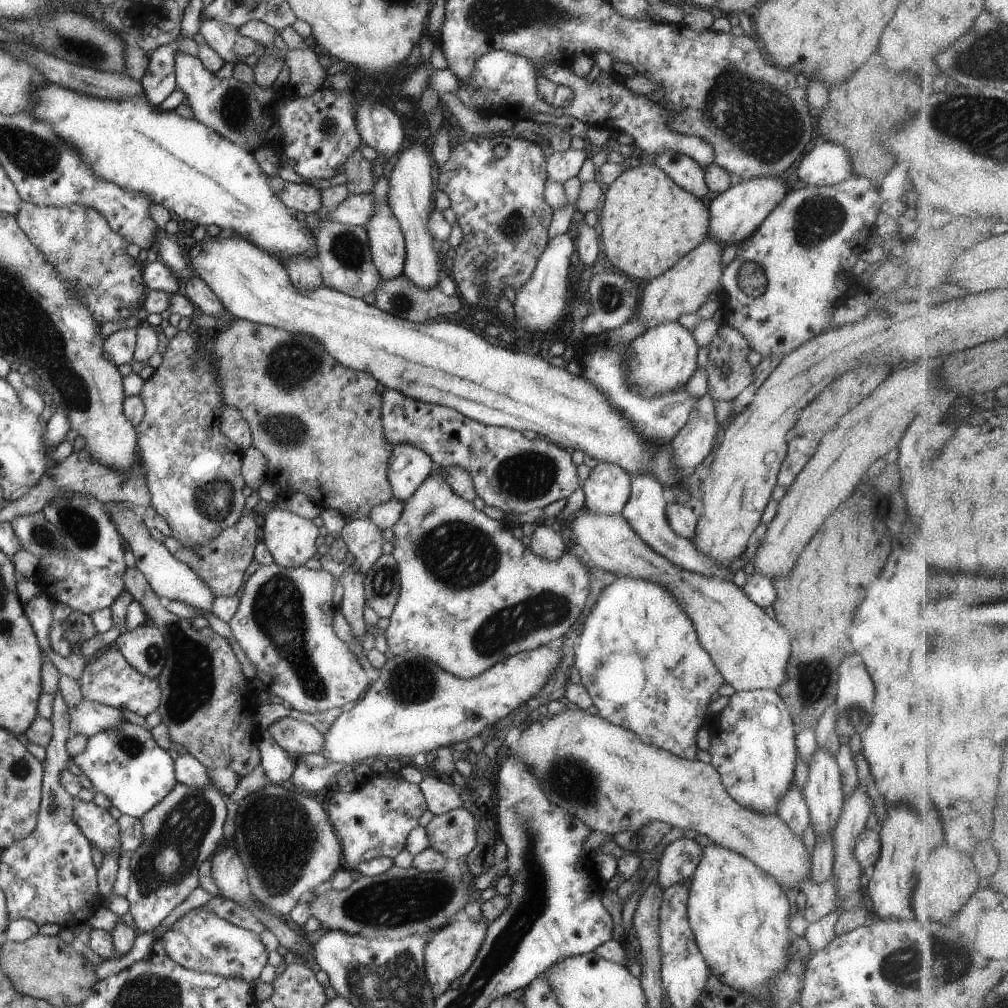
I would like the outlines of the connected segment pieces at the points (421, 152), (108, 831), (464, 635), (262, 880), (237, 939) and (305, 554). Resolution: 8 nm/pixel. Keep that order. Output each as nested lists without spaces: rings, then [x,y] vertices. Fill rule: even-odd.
[[[413,142],[398,156],[398,162],[390,174],[390,190],[388,200],[392,206],[392,212],[405,237],[406,259],[403,274],[410,278],[418,288],[435,288],[442,280],[440,271],[441,260],[439,252],[433,248],[433,237],[430,235],[428,222],[430,220],[430,206],[432,206],[432,152],[428,149],[428,143]]]
[[[74,797],[74,822],[90,843],[104,854],[121,848],[118,822],[110,816],[108,810],[96,806],[93,801],[84,802]]]
[[[433,471],[420,484],[420,488],[404,503],[403,510],[404,512],[392,527],[394,531],[392,556],[398,564],[401,590],[392,615],[388,618],[390,624],[384,632],[386,640],[388,640],[388,649],[394,654],[399,655],[402,652],[410,651],[418,652],[422,656],[426,656],[428,660],[432,660],[436,666],[440,666],[440,670],[444,670],[444,672],[448,672],[456,678],[470,680],[470,678],[476,678],[478,674],[482,674],[482,672],[492,668],[494,664],[508,658],[508,656],[548,645],[550,640],[566,634],[570,630],[570,626],[578,620],[590,593],[590,572],[582,564],[585,558],[578,551],[575,551],[574,554],[565,553],[564,556],[560,556],[558,560],[552,560],[552,562],[536,556],[529,546],[527,547],[521,540],[514,538],[512,527],[509,524],[502,519],[489,518],[484,512],[476,510],[473,502],[468,502],[456,495],[446,484],[446,480],[436,471]]]
[[[270,782],[240,800],[232,846],[246,868],[253,898],[268,912],[287,919],[304,894],[327,886],[343,865],[342,848],[320,796]]]
[[[200,907],[186,912],[160,939],[164,943],[166,955],[183,968],[242,978],[250,984],[259,978],[268,964],[269,952],[261,943],[260,934],[234,926]]]
[[[272,507],[264,520],[264,544],[275,564],[288,569],[304,566],[317,553],[319,530],[312,520]]]

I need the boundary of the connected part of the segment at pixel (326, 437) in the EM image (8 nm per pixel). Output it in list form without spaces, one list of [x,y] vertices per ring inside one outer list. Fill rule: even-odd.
[[[235,319],[232,324],[228,324],[224,330],[219,331],[214,338],[214,354],[212,354],[214,366],[218,374],[219,384],[222,388],[222,401],[224,406],[238,408],[238,412],[244,416],[248,422],[253,435],[253,447],[264,454],[268,462],[267,480],[278,489],[280,498],[287,497],[295,493],[306,494],[308,498],[317,503],[322,508],[334,508],[338,510],[347,521],[355,519],[366,519],[370,517],[370,510],[378,504],[393,499],[390,482],[388,481],[387,469],[388,460],[392,458],[393,448],[384,438],[384,428],[381,423],[382,392],[385,387],[379,384],[370,374],[352,370],[336,362],[324,346],[320,346],[318,340],[309,336],[293,335],[286,330],[273,329],[272,326],[260,326],[248,320]]]

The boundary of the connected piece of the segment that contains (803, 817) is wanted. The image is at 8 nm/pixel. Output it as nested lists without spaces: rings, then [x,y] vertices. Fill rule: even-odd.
[[[795,779],[790,782],[790,788],[786,790],[786,794],[780,798],[776,813],[796,836],[803,836],[804,830],[811,824],[808,804],[804,799],[803,790],[798,788]]]

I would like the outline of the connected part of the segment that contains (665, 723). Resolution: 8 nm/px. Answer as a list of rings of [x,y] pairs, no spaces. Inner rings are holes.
[[[618,576],[612,584],[608,584],[596,606],[587,613],[584,620],[584,628],[580,632],[580,641],[576,648],[574,648],[574,660],[576,660],[576,668],[582,677],[581,686],[584,686],[588,690],[588,694],[592,696],[593,706],[598,709],[598,715],[608,722],[623,727],[624,729],[634,732],[636,736],[642,740],[645,744],[654,746],[672,752],[680,758],[685,760],[697,760],[697,736],[700,727],[707,725],[707,708],[711,704],[711,697],[713,694],[718,693],[720,687],[725,684],[724,676],[720,673],[720,670],[716,668],[710,654],[706,652],[704,648],[699,644],[698,634],[696,628],[694,628],[694,622],[690,620],[688,612],[684,610],[684,604],[680,604],[664,586],[660,584],[654,584],[654,582],[648,582],[644,578],[630,578],[630,576]]]

